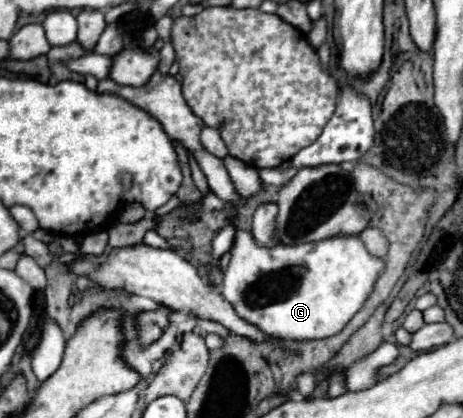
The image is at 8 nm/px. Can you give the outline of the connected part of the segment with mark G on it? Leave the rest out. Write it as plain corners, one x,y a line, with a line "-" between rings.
238,229
232,245
232,259
228,269
224,271
224,283
220,293
242,319
254,323
258,329
262,329
264,335
270,335
270,339
324,339
340,333
344,325
356,315
356,311
372,293
382,269
384,261
370,255
358,235
346,235
302,245
278,245
266,251
266,247
258,247
254,243
248,231

